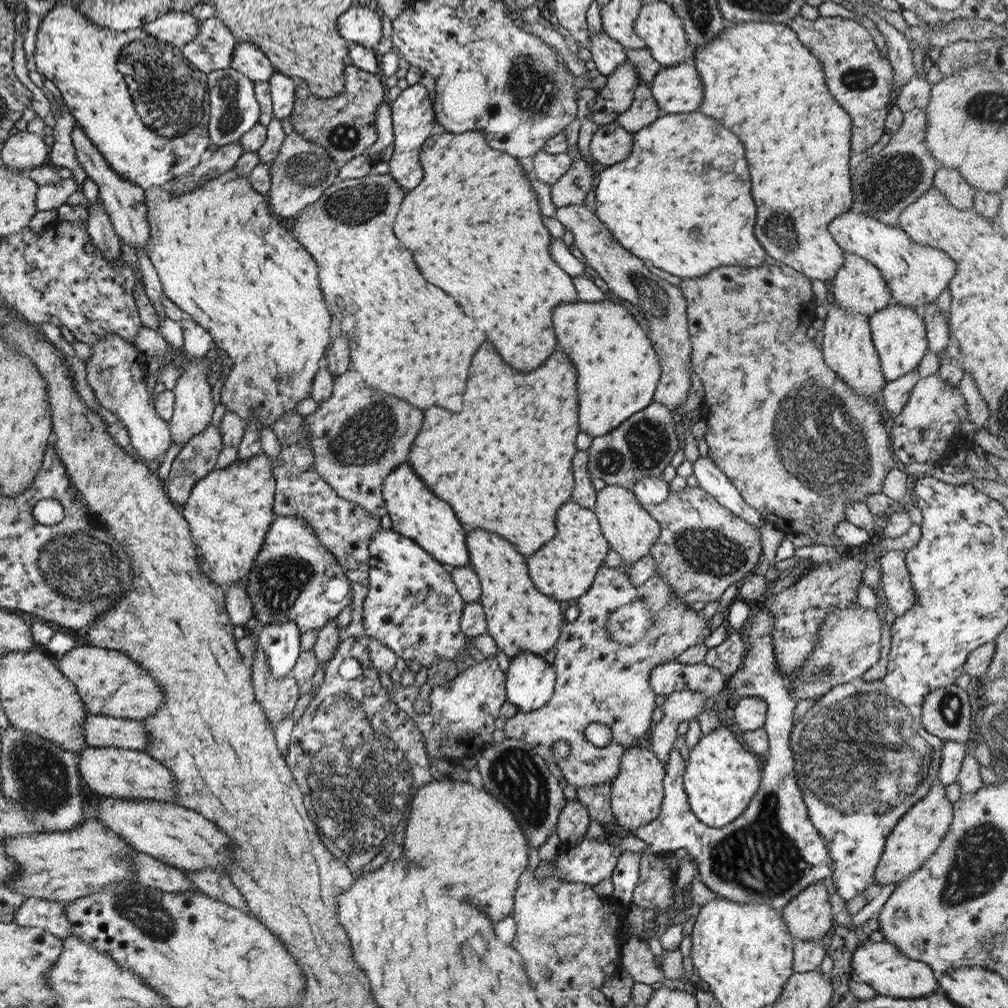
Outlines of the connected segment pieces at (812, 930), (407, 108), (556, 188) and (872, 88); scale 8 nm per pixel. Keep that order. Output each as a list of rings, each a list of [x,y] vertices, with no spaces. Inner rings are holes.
[[[821,880],[803,888],[782,908],[781,918],[793,940],[825,942],[831,931],[830,904]]]
[[[421,84],[407,85],[395,100],[389,102],[393,132],[393,152],[388,164],[388,176],[399,184],[403,191],[415,188],[423,178],[423,168],[419,162],[419,149],[423,142],[431,135],[435,116],[432,102],[428,98],[427,90]]]
[[[576,144],[567,149],[571,158],[571,165],[567,171],[550,186],[550,199],[555,207],[581,204],[585,195],[591,190],[593,181],[593,168],[576,150]]]
[[[796,15],[785,26],[819,60],[829,94],[851,118],[851,155],[870,149],[885,133],[884,118],[890,108],[887,99],[893,82],[887,59],[881,57],[869,32],[862,25],[839,16],[806,20]]]

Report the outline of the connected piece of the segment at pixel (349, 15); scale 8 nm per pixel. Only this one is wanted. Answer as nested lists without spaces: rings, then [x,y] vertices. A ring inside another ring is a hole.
[[[363,4],[347,8],[335,22],[337,33],[349,45],[375,49],[382,37],[380,17]]]

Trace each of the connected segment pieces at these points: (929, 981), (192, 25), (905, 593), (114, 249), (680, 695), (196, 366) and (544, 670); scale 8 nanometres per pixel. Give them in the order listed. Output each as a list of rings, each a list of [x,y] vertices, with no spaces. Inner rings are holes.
[[[867,940],[853,951],[850,963],[853,974],[857,975],[864,984],[871,986],[876,995],[889,996],[899,999],[915,999],[927,997],[939,992],[937,976],[918,961],[908,960],[903,952],[895,948],[895,944]]]
[[[169,12],[142,24],[140,30],[164,44],[182,47],[197,35],[198,21],[188,12]]]
[[[897,550],[883,551],[875,557],[885,604],[896,617],[909,610],[916,598],[905,558],[906,553]]]
[[[99,196],[93,204],[87,205],[87,214],[86,228],[89,238],[91,238],[91,245],[101,252],[103,260],[109,260],[109,264],[113,264],[120,256],[120,240],[109,222],[107,212],[103,210]]]
[[[683,690],[667,695],[661,704],[662,718],[654,723],[654,728],[645,742],[661,764],[667,764],[669,751],[673,748],[675,736],[689,720],[707,708],[708,697],[701,690]]]
[[[188,361],[187,363],[177,364],[181,368],[181,376],[177,378],[175,386],[172,388],[174,404],[172,416],[169,420],[169,438],[171,444],[187,444],[195,434],[199,434],[203,428],[211,422],[211,413],[213,398],[211,398],[211,388],[208,384],[207,366],[197,361]]]
[[[519,652],[509,659],[505,672],[505,700],[518,712],[533,712],[551,698],[555,684],[555,670],[543,656]]]

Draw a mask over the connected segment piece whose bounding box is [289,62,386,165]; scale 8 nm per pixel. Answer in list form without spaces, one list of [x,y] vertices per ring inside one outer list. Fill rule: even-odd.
[[[346,62],[344,68],[344,88],[331,98],[317,98],[309,92],[303,80],[296,81],[293,106],[289,120],[295,132],[307,143],[315,144],[338,165],[359,156],[373,145],[376,138],[375,109],[384,101],[386,88],[380,74],[359,71]]]

